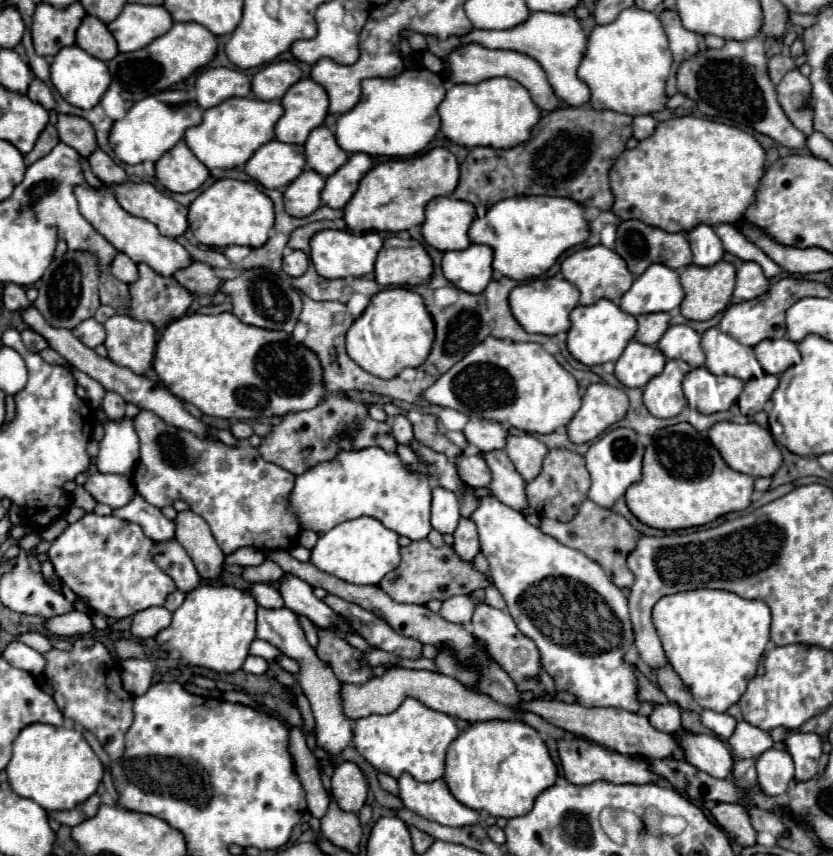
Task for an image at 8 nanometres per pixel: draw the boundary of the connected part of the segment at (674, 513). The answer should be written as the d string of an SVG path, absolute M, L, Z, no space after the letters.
M677 423L653 435L643 457L643 477L627 489L625 499L641 523L661 531L677 531L701 527L725 513L747 509L751 493L753 477L733 471L705 433L695 431L689 423Z

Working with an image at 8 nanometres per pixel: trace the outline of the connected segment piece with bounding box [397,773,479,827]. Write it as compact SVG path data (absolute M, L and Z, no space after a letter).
M403 773L399 779L399 799L407 809L425 817L427 821L435 821L439 825L449 827L465 827L479 821L479 813L475 809L459 803L447 783L443 779L431 783L419 783L409 773Z

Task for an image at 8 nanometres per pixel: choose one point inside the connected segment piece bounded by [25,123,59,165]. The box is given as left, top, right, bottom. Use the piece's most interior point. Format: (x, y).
(48, 139)

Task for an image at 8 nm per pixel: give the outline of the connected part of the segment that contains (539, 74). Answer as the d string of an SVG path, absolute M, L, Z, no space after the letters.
M477 43L465 45L465 47L457 47L445 61L445 71L449 75L449 79L453 83L481 83L485 79L493 79L493 77L509 77L519 81L533 97L535 105L543 111L553 111L557 107L557 95L553 91L553 87L547 81L547 75L543 71L543 67L529 55L525 53L517 53L517 51L491 51L487 47L481 47Z

